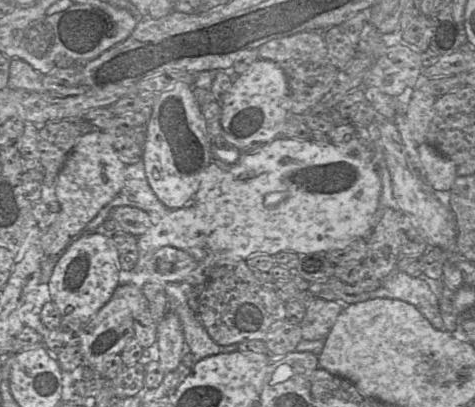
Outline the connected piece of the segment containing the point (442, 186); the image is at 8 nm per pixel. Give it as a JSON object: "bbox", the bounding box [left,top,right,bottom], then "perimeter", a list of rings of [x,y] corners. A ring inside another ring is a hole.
{"bbox":[418,142,457,191],"perimeter":[[[427,142],[418,146],[424,179],[434,191],[450,191],[457,175],[457,165]]]}

